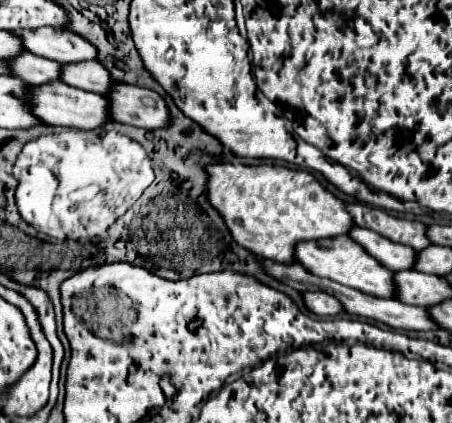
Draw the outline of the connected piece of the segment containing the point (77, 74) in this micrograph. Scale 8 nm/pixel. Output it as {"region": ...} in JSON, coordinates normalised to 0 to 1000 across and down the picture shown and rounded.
{"region":[[[208,139],[173,149],[137,149],[133,187],[155,206],[173,206],[217,225],[235,225],[235,215],[252,196],[239,168]]]}

